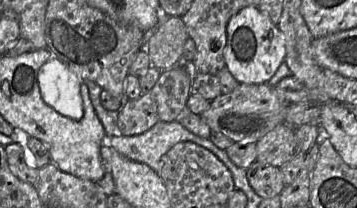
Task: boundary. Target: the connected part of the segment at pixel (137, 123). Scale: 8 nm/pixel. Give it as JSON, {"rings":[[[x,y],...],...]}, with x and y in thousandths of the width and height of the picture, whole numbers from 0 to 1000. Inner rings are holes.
{"rings":[[[420,442],[398,452],[384,476],[361,476],[331,543],[331,635],[339,649],[370,654],[409,635],[448,582],[443,519]]]}

